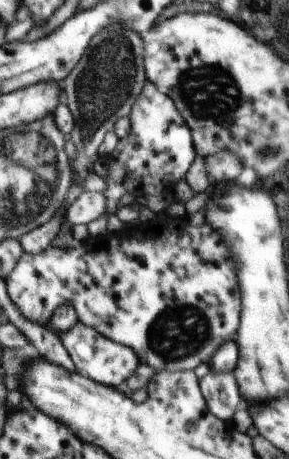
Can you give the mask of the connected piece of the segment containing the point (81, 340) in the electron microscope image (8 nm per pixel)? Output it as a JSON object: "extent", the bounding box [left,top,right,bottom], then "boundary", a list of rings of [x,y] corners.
{"extent":[57,322,140,388],"boundary":[[[83,322],[74,323],[72,328],[57,335],[68,351],[72,362],[76,365],[77,372],[107,387],[116,388],[128,380],[140,364],[140,358],[133,351],[133,348],[128,348],[126,345],[110,340],[109,337],[102,336],[97,329],[85,325]]]}

